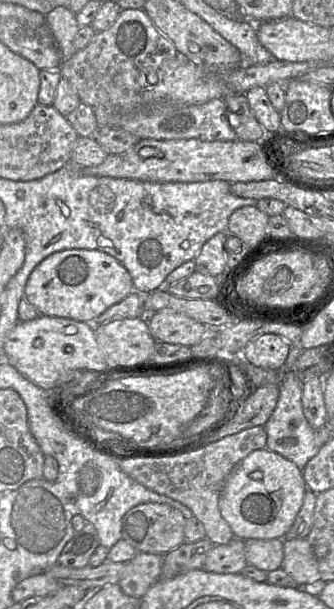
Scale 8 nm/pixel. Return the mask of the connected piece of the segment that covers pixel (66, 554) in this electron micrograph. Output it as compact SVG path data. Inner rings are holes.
M87 521L84 527L80 531L75 531L74 536L66 543L56 564L83 568L88 565L90 556L99 544L95 526Z

